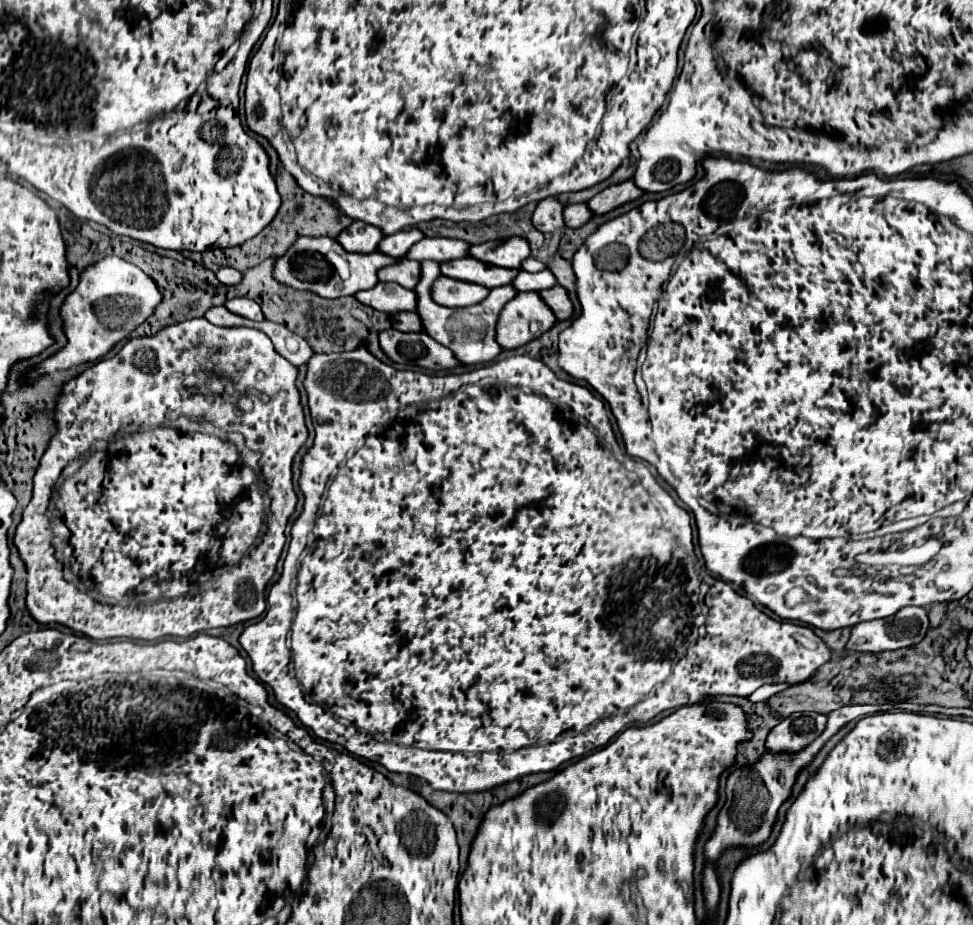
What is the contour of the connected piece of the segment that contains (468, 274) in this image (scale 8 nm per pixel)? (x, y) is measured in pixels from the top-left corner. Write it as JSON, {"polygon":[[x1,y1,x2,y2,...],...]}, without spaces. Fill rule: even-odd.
{"polygon":[[467,256,459,258,459,260,443,262,439,268,441,268,441,274,447,278,479,284,489,290,511,284,511,278,515,278,515,274,517,274,517,270,503,270,497,266,487,266,487,264,483,264,475,258,467,258]]}

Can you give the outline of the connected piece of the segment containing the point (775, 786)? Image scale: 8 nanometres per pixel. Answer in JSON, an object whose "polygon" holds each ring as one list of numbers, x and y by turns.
{"polygon":[[877,704,843,706,843,708,829,714,825,732,815,740,815,744,807,746,803,752,799,752,799,754,771,754,771,752,765,752,763,758,755,766,735,768,731,772,731,776,727,778,727,788,725,788,727,800,725,800,723,810,719,812,717,828,705,844,705,856,715,862,727,848,737,848,737,846,755,848,755,846,761,846,763,842,767,842,769,836,771,836,773,824,777,820,777,812,779,812,781,804,791,796,793,784,797,782,799,772,815,760,815,756,825,746,825,742,831,736,835,736,845,724,849,724,851,720,863,718,867,714,875,714,875,712,881,712,881,706,877,706]]}

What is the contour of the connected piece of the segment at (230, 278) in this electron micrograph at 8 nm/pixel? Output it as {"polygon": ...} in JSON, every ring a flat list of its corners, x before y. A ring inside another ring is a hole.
{"polygon":[[229,266,221,268,215,276,217,276,217,280,219,280,221,284,225,284,225,286,235,286,235,284,241,282,241,272,237,272,235,268,229,268]]}

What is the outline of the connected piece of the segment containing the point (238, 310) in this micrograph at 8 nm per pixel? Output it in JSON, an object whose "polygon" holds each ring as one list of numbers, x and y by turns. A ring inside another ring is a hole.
{"polygon":[[233,298,225,302,225,308,237,316,249,318,249,320,263,320,261,308,257,302,253,302,251,298]]}

